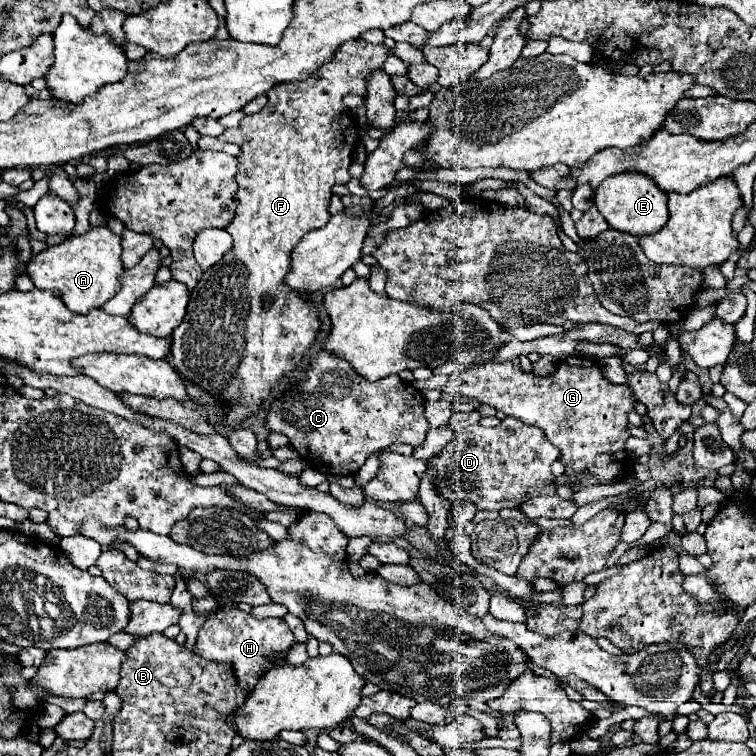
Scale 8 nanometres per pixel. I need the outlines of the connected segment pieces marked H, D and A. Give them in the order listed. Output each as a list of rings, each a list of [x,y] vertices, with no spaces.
[[[225,602],[219,605],[215,612],[209,614],[207,622],[201,626],[197,642],[193,646],[193,652],[199,654],[205,660],[213,662],[229,662],[235,668],[235,676],[239,680],[239,688],[249,690],[257,684],[261,670],[267,666],[281,666],[283,658],[277,658],[277,654],[283,654],[295,644],[293,632],[281,618],[265,618],[257,620],[251,614],[245,614],[234,606]]]
[[[505,418],[495,428],[473,424],[457,434],[427,466],[433,468],[433,486],[439,496],[451,504],[471,502],[477,510],[517,508],[535,496],[555,494],[555,476],[551,464],[561,456],[545,432],[523,424],[517,418]]]
[[[105,226],[91,228],[83,236],[69,236],[59,246],[49,246],[33,256],[27,264],[27,276],[35,288],[59,292],[65,306],[75,314],[87,314],[93,308],[101,308],[109,296],[117,292],[121,272],[121,236]]]

